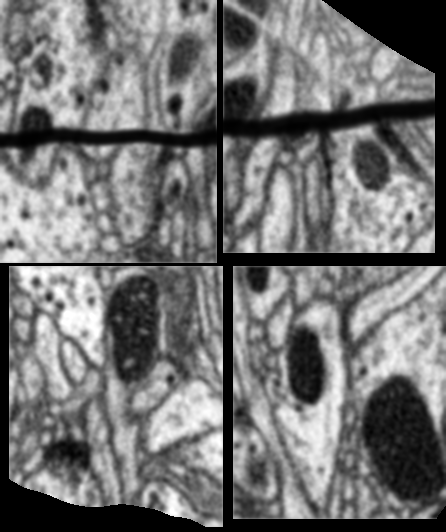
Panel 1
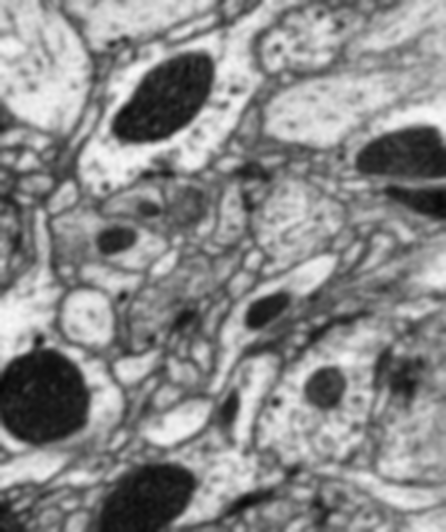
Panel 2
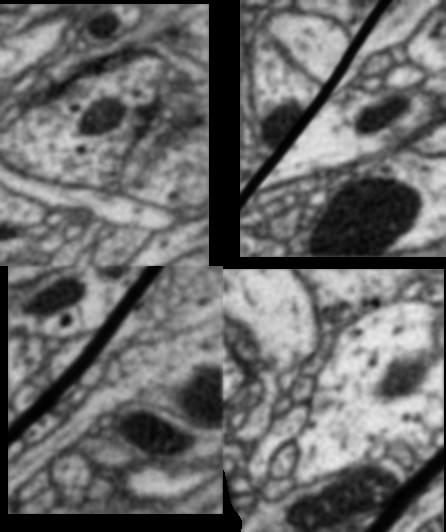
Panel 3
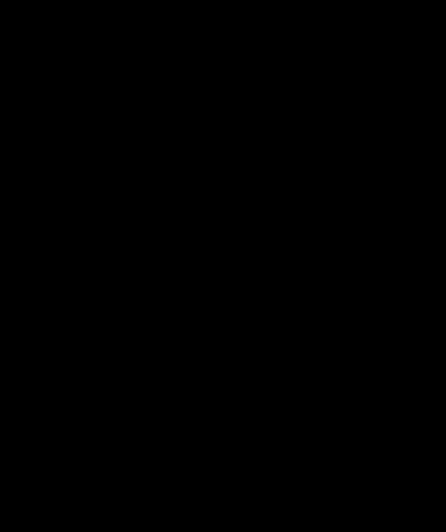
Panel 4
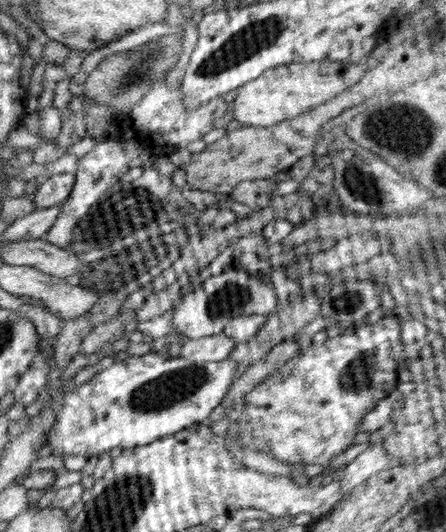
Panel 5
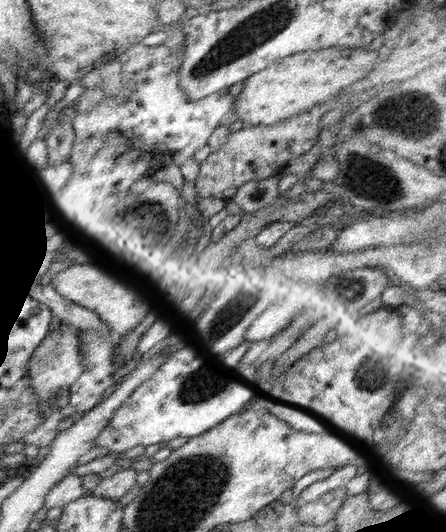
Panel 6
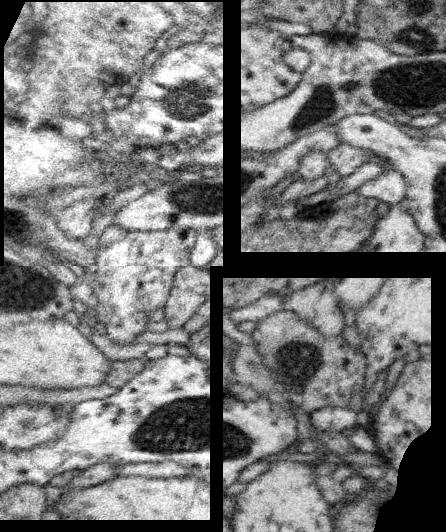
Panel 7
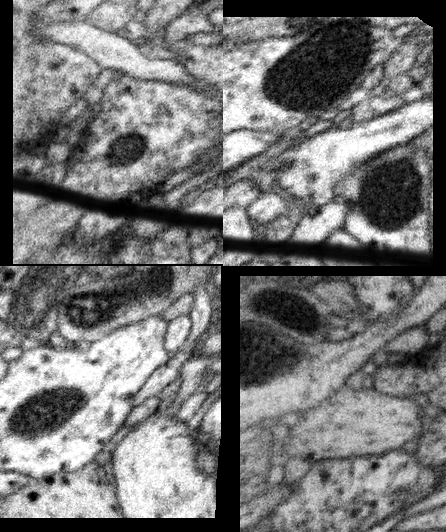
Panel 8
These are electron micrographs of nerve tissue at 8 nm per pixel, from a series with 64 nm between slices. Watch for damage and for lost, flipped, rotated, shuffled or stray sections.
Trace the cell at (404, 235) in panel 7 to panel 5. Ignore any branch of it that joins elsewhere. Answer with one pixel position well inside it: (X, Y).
(67, 301)

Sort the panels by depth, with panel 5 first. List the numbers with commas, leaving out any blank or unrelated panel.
5, 6, 1, 3, 8, 2, 7

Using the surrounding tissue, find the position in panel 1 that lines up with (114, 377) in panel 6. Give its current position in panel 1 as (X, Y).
(255, 446)

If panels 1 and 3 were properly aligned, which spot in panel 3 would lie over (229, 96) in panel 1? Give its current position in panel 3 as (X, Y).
(152, 428)

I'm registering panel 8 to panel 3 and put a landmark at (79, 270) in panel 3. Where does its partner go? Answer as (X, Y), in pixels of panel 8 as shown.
(383, 516)

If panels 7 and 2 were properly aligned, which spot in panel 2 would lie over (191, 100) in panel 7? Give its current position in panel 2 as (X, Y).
(322, 396)

